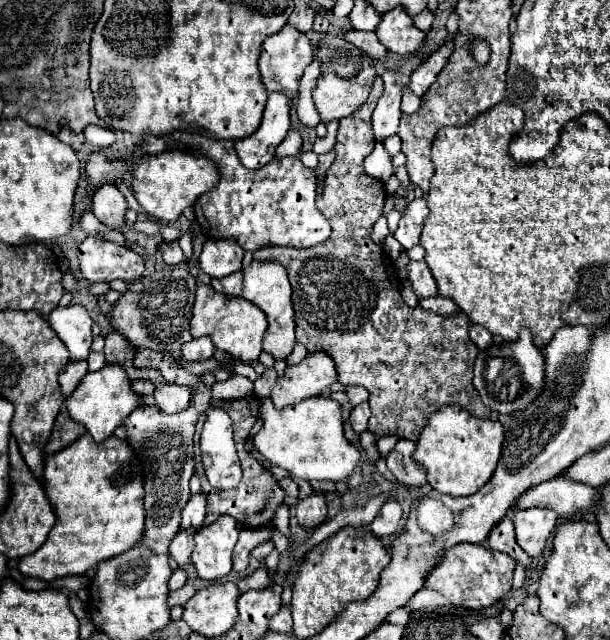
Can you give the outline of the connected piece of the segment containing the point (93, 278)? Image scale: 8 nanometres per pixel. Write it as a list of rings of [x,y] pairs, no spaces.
[[[89,236],[79,244],[79,270],[89,282],[111,282],[115,278],[139,278],[145,264],[137,252],[99,236]]]

